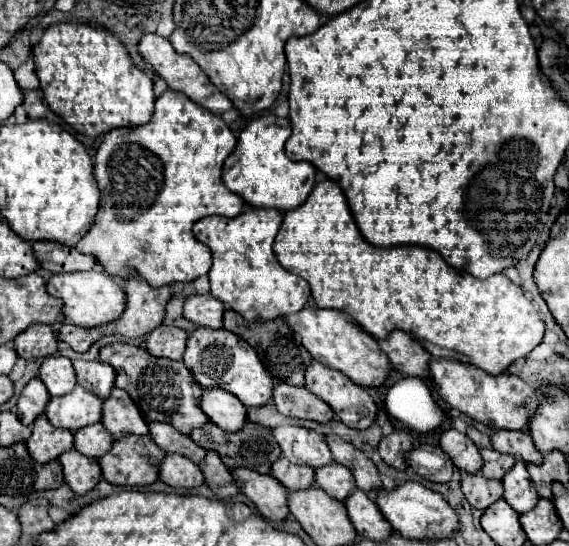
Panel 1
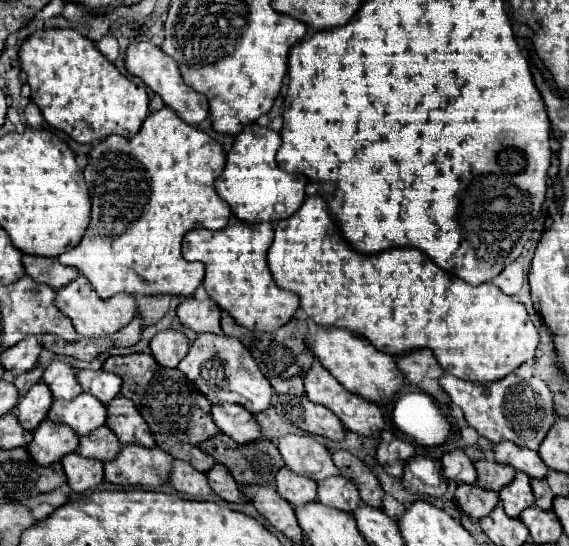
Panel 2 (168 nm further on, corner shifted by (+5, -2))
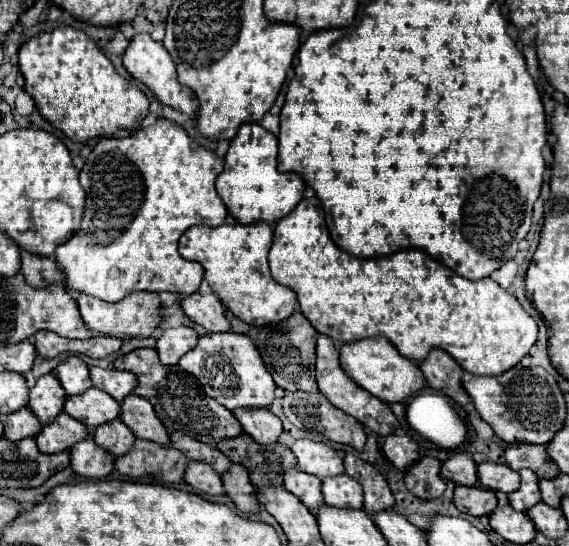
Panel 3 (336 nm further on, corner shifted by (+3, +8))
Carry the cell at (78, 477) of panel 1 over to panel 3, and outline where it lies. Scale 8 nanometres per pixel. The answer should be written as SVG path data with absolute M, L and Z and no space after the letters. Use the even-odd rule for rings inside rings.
M90 437L76 443L70 449L72 457L72 469L78 475L92 477L92 479L102 479L114 471L114 455L110 455L106 449L98 447Z

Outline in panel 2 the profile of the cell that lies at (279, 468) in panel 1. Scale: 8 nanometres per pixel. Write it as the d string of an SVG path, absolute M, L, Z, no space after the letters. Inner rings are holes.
M282 467L276 473L276 491L294 507L316 499L316 483L308 477L296 475L288 467Z

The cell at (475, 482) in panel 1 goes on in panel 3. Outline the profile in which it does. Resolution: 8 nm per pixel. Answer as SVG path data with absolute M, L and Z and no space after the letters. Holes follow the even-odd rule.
M456 485L452 501L458 507L458 511L474 515L474 517L490 515L496 509L496 493L482 487Z

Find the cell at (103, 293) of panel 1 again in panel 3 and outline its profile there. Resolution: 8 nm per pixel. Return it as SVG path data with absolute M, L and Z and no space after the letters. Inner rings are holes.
M146 291L130 293L126 299L122 299L118 303L98 301L96 297L78 293L76 301L78 301L84 323L94 333L100 333L100 335L110 335L110 337L118 337L118 339L130 335L130 337L142 339L142 337L152 337L154 335L152 331L162 323L162 301L160 301L158 293L146 293Z

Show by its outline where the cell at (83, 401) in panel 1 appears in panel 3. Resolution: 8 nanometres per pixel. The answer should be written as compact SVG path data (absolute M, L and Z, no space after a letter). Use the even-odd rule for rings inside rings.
M92 387L82 395L68 397L64 403L64 411L70 417L82 421L86 427L100 427L102 423L118 419L122 407L108 393Z

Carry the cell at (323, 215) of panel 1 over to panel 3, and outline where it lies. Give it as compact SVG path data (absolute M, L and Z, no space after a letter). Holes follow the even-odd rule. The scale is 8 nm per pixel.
M318 197L302 199L290 215L276 223L268 263L274 281L290 287L296 293L300 309L314 329L328 335L336 343L352 343L366 337L386 337L406 359L412 361L424 361L428 351L438 347L452 355L462 369L472 375L500 375L518 365L536 343L536 321L522 309L514 295L510 295L490 277L480 281L464 279L420 249L404 249L374 259L358 259L338 249L328 235Z

